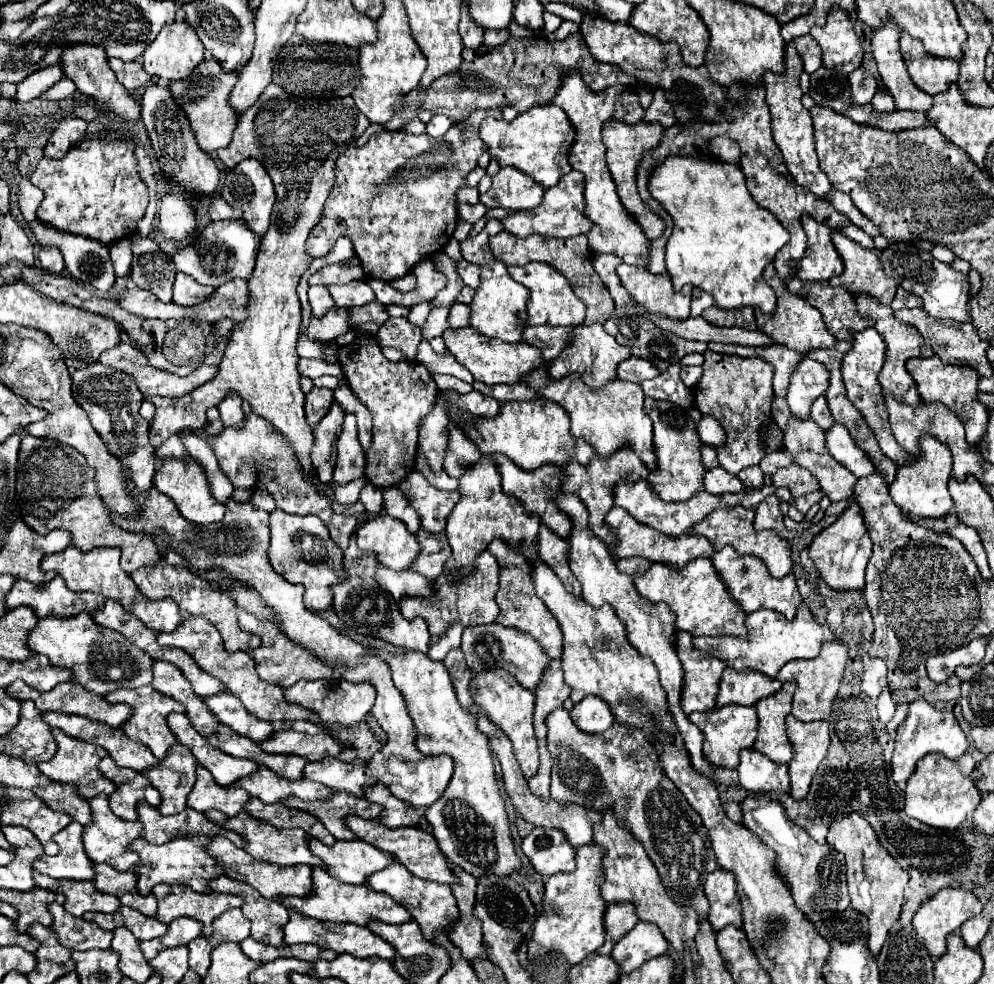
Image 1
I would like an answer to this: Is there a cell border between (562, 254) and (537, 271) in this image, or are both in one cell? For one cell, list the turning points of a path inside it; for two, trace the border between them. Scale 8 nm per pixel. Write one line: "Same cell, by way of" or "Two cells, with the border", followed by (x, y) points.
Two cells, with the border (507, 267), (526, 266), (531, 262), (546, 262), (548, 265), (553, 265), (561, 274), (565, 275), (565, 278), (569, 279), (575, 294), (586, 305)

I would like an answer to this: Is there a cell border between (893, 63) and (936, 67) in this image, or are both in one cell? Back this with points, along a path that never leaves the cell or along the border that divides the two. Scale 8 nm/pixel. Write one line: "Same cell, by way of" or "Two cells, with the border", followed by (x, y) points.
Two cells, with the border (902, 33), (900, 37), (900, 51), (909, 76), (917, 88), (934, 97)

